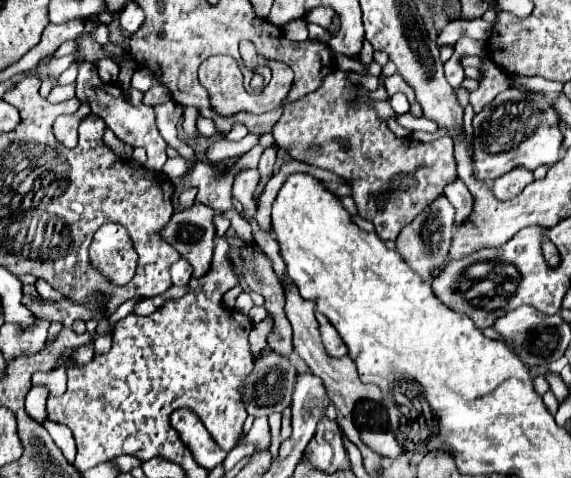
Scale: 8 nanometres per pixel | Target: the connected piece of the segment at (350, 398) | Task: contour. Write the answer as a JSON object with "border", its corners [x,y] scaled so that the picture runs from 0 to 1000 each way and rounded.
{"border":[[[497,577],[494,586],[494,603],[497,603],[497,619],[501,619],[501,640],[497,640],[497,653],[501,653],[501,665],[508,669],[511,678],[511,690],[515,690],[515,732],[522,736],[522,745],[539,762],[539,770],[546,774],[546,782],[553,782],[557,791],[564,791],[571,816],[574,816],[574,828],[581,837],[581,845],[588,849],[588,858],[609,874],[616,866],[616,854],[627,837],[658,837],[665,841],[669,837],[669,820],[658,803],[637,803],[630,799],[627,791],[627,778],[623,778],[623,762],[616,749],[581,749],[578,741],[567,736],[567,720],[560,711],[560,690],[557,690],[557,674],[553,674],[553,636],[543,632],[543,628],[532,628],[525,615],[522,615],[522,603],[504,586],[504,577]]]}

